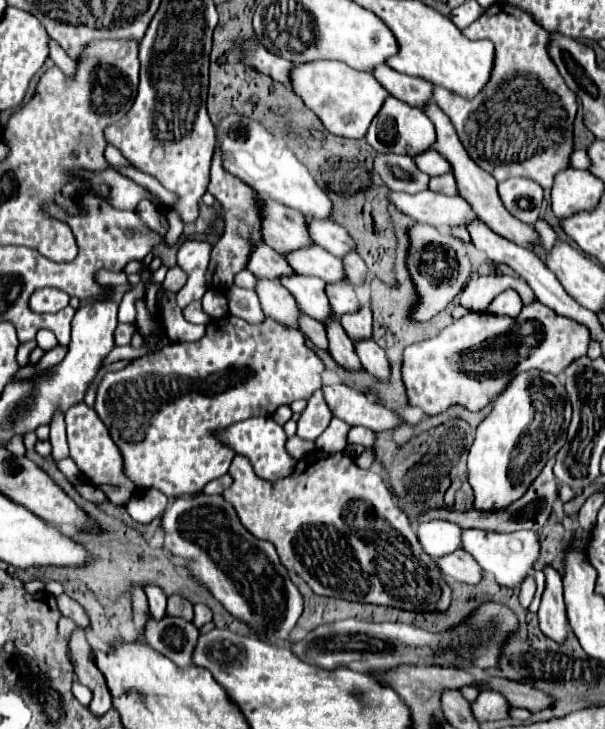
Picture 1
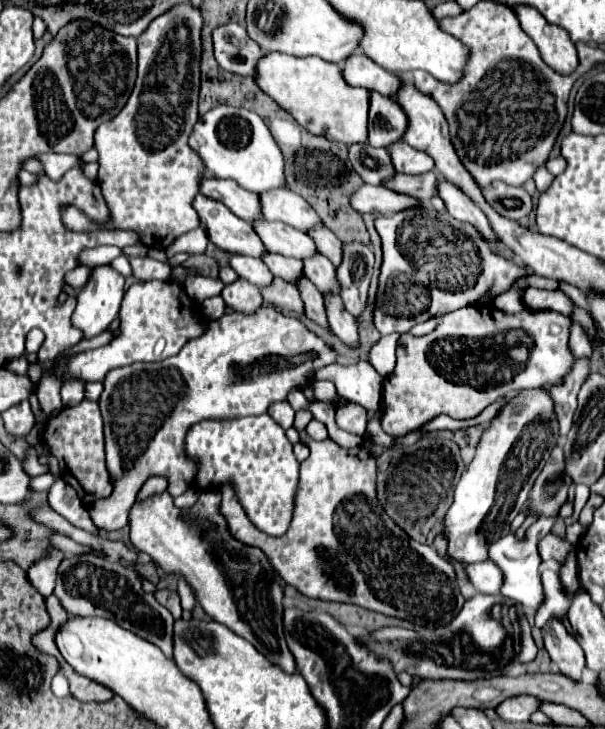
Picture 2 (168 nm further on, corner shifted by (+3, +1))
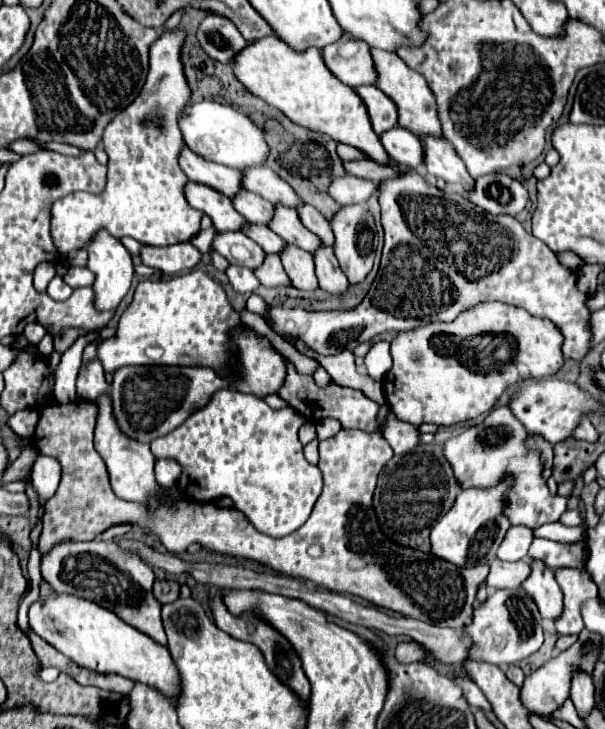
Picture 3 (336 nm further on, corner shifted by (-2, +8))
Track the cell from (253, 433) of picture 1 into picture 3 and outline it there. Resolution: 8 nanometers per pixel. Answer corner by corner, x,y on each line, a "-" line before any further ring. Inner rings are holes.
220,389
210,397
206,407
196,409
178,429
154,439
150,447
156,459
174,459
182,467
176,489
184,501
208,503
220,497
230,497
256,531
280,539
294,533
308,521
324,485
320,469
304,459
302,443
298,441
298,429
302,423
302,415
292,407
272,409
252,393

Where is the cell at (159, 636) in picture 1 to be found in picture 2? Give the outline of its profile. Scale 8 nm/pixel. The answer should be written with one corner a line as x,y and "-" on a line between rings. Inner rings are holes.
93,554
63,558
57,574
57,586
53,592
69,614
99,616
115,620
119,626
135,632
139,638
159,646
165,656
173,658
173,624
175,618
163,608
155,596
141,590
141,580
133,570
119,566
113,560
103,560

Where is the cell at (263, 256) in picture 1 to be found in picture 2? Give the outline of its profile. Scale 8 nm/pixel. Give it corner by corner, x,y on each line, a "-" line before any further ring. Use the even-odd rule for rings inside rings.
199,194
195,196
193,206
201,218
201,228
207,232
209,240
215,246
231,254
243,254
253,258
263,258
267,254
267,248
255,234
253,226
237,218
221,202
215,202
213,198

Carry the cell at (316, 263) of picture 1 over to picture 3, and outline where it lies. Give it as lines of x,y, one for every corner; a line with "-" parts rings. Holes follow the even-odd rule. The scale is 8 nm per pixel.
240,189
234,197
232,197
232,205
236,207
236,211
250,223
260,223
266,225
268,219
272,217
272,203
268,203
266,199
262,199
256,193
250,193
246,189

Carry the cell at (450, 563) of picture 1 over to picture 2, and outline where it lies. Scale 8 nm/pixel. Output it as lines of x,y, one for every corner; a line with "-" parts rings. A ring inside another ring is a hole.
491,560
465,564
465,574
469,582
483,594
497,594
501,590
503,574

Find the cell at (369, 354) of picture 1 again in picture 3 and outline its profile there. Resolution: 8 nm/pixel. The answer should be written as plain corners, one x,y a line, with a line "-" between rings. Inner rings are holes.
320,245
314,251
314,263
316,263
316,277
318,277
318,285
324,291
332,291
332,293
344,293
348,289
348,279
342,273
338,259
332,251
330,245

